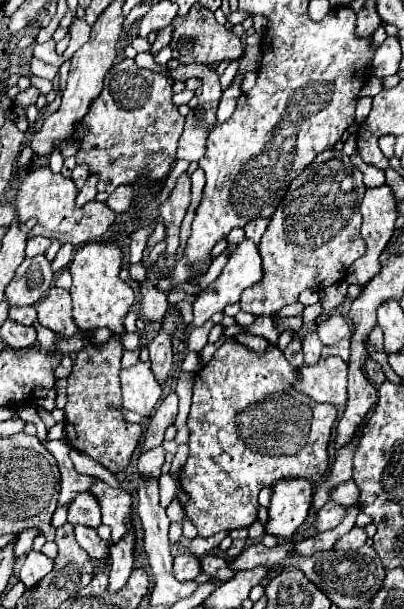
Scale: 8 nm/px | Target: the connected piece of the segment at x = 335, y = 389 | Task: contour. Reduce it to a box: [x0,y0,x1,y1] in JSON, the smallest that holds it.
[294,358,348,406]

